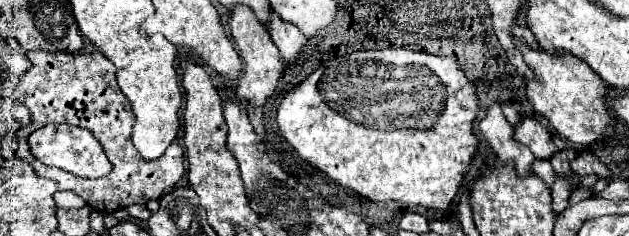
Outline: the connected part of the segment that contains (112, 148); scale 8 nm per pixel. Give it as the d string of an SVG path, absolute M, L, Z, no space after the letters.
M110 92L110 96L106 96L106 100L102 100L102 108L86 108L86 128L94 134L94 138L100 140L104 152L110 154L110 162L114 164L114 172L110 172L110 176L104 176L98 180L98 184L92 184L90 180L80 180L72 174L66 174L58 168L50 168L42 162L38 162L34 166L38 176L44 178L52 178L58 182L60 190L72 190L78 196L84 198L84 202L92 208L98 208L98 212L114 212L118 208L126 208L130 204L144 204L146 200L156 200L160 198L168 188L172 188L184 174L184 152L180 148L180 144L174 140L164 156L160 156L158 160L144 160L132 140L130 140L130 132L132 132L132 124L134 124L134 112L132 112L132 104L130 100L126 100L126 96L122 92Z

